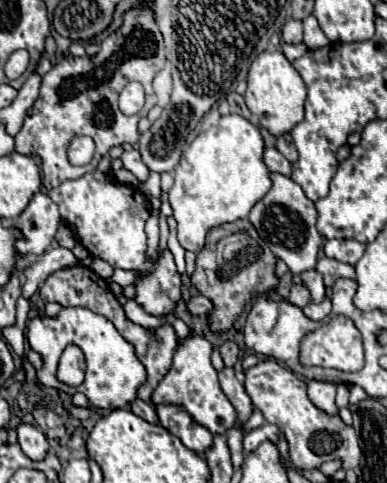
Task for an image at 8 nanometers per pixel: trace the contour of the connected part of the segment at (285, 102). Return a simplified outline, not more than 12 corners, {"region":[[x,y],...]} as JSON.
{"region":[[280,50],[248,72],[246,106],[272,134],[304,120],[306,84]]}

